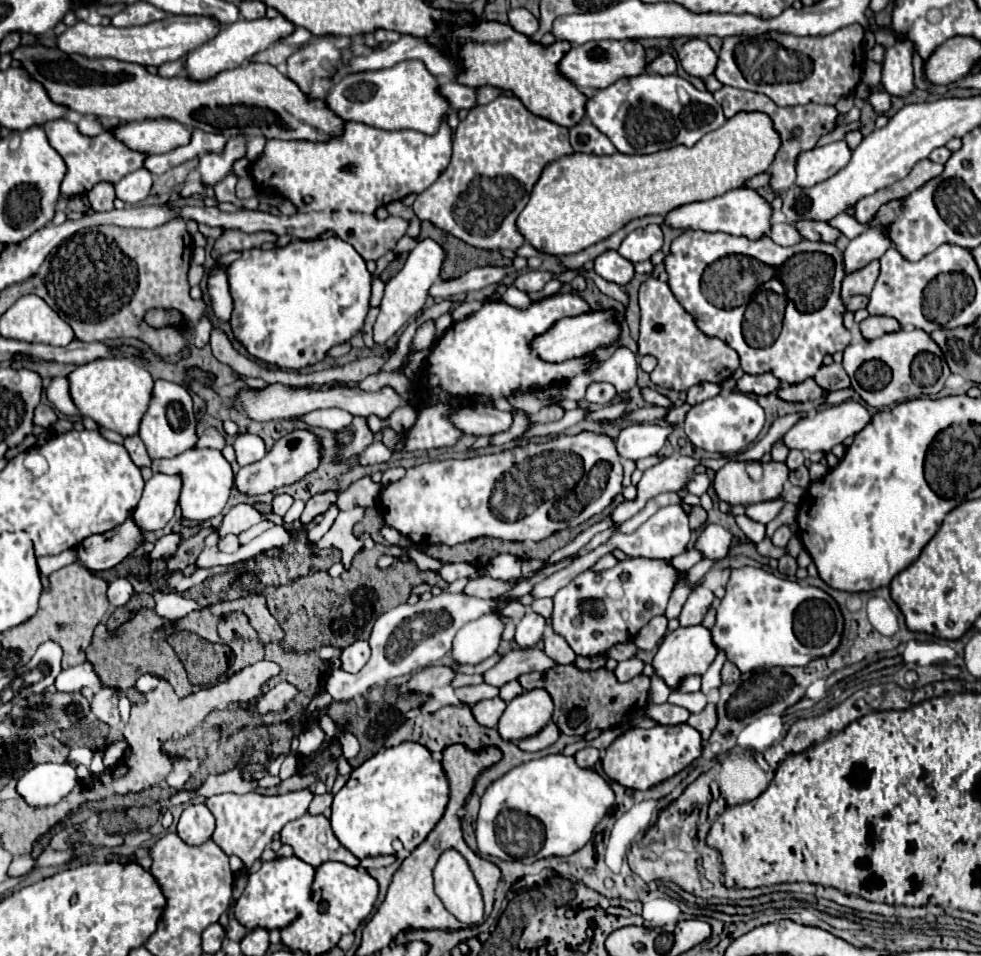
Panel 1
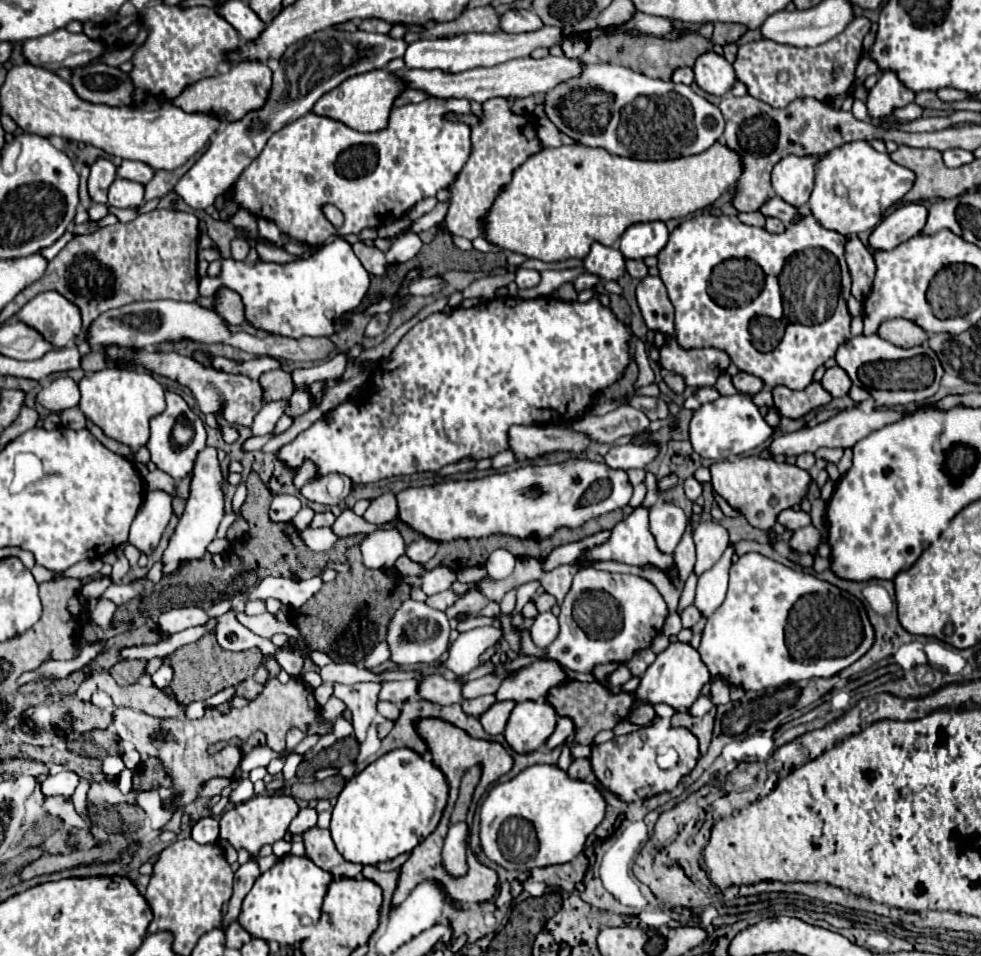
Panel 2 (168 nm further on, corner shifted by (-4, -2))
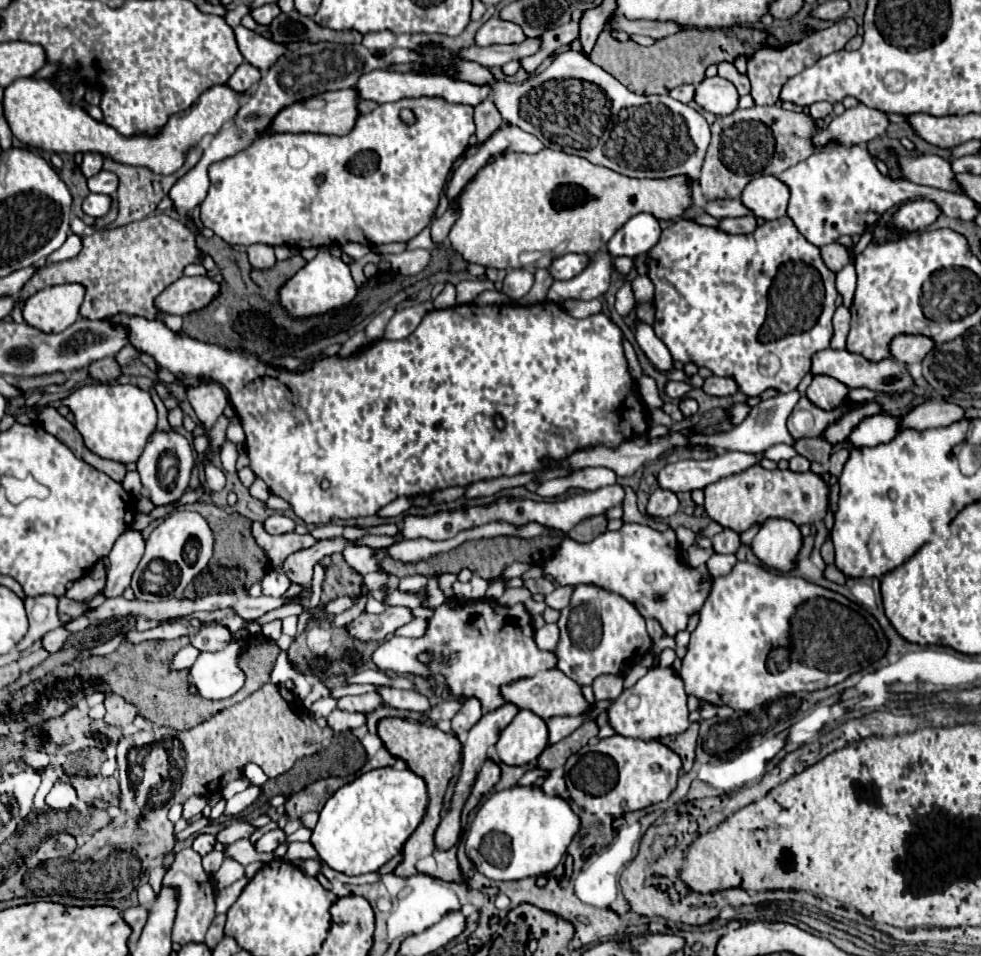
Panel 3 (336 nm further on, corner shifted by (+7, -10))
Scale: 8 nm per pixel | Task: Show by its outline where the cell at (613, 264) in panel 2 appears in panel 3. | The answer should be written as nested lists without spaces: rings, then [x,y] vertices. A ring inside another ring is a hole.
[[[565,254],[551,262],[547,268],[555,280],[567,280],[579,274],[587,266],[587,254]]]

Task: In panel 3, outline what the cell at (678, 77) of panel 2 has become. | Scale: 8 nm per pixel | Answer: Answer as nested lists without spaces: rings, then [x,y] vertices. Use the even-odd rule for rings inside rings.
[[[683,84],[683,86],[675,88],[675,90],[671,90],[669,96],[683,102],[683,104],[689,104],[693,100],[693,96],[695,96],[695,86],[693,84]]]

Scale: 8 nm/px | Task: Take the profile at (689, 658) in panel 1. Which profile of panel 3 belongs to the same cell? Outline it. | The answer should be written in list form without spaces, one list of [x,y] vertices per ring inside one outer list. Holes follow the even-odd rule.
[[[653,666],[649,672],[637,680],[635,686],[623,690],[623,694],[609,708],[609,724],[615,734],[639,740],[659,740],[663,736],[681,734],[689,728],[689,710],[687,710],[687,694],[683,688],[683,680],[673,674],[671,668]]]

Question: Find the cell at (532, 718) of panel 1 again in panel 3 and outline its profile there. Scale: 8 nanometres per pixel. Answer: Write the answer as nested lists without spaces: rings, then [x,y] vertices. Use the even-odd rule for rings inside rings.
[[[519,710],[495,744],[499,760],[509,766],[525,766],[547,748],[547,724],[531,710]]]

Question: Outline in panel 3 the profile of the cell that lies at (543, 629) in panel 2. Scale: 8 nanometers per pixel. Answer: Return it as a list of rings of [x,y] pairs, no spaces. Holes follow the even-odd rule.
[[[545,624],[543,628],[535,630],[535,642],[541,650],[555,650],[559,642],[559,628],[557,624]]]

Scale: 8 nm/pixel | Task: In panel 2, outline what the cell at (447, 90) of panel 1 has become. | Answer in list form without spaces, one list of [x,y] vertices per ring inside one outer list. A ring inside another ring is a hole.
[[[408,90],[408,92],[402,92],[398,98],[396,98],[396,104],[398,106],[404,106],[404,104],[418,104],[418,102],[424,102],[426,98],[430,98],[424,90]]]

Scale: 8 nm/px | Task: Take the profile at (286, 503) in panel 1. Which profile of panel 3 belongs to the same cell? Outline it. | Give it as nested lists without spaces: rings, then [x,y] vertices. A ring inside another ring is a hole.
[[[273,514],[265,520],[265,530],[269,534],[287,534],[287,532],[293,532],[295,530],[295,522],[287,516],[281,516],[281,514]]]

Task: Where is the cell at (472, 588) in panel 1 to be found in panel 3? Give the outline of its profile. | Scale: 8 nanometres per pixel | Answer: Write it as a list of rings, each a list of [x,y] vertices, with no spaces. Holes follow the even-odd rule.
[[[387,608],[383,614],[361,614],[345,624],[351,638],[361,642],[381,642],[391,636],[399,626],[411,622],[409,608]]]

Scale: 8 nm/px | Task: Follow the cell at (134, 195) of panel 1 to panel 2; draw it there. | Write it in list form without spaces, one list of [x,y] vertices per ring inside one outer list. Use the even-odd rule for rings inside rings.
[[[116,178],[108,190],[108,204],[114,208],[138,208],[144,202],[144,184],[126,182],[126,178]]]

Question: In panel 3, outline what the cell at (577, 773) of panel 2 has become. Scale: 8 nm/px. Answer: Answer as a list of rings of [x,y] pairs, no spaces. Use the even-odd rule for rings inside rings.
[[[553,772],[545,778],[541,790],[547,794],[547,796],[559,796],[563,800],[569,800],[569,792],[565,788],[565,780],[563,780],[563,774],[561,772]]]

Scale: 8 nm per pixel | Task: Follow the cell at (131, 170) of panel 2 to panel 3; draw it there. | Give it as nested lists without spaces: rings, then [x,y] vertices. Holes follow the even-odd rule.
[[[101,170],[99,174],[87,178],[87,188],[91,192],[97,192],[97,194],[109,194],[109,196],[113,196],[115,190],[117,190],[117,184],[119,184],[117,176],[113,172],[107,172],[107,170]]]

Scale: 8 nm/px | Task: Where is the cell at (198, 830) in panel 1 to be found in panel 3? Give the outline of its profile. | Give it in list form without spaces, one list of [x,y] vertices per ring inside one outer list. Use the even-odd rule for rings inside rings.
[[[199,834],[199,836],[195,838],[195,842],[193,842],[193,850],[199,852],[201,856],[205,856],[205,854],[209,854],[209,852],[213,850],[215,842],[217,842],[215,836],[211,836],[211,834]]]

